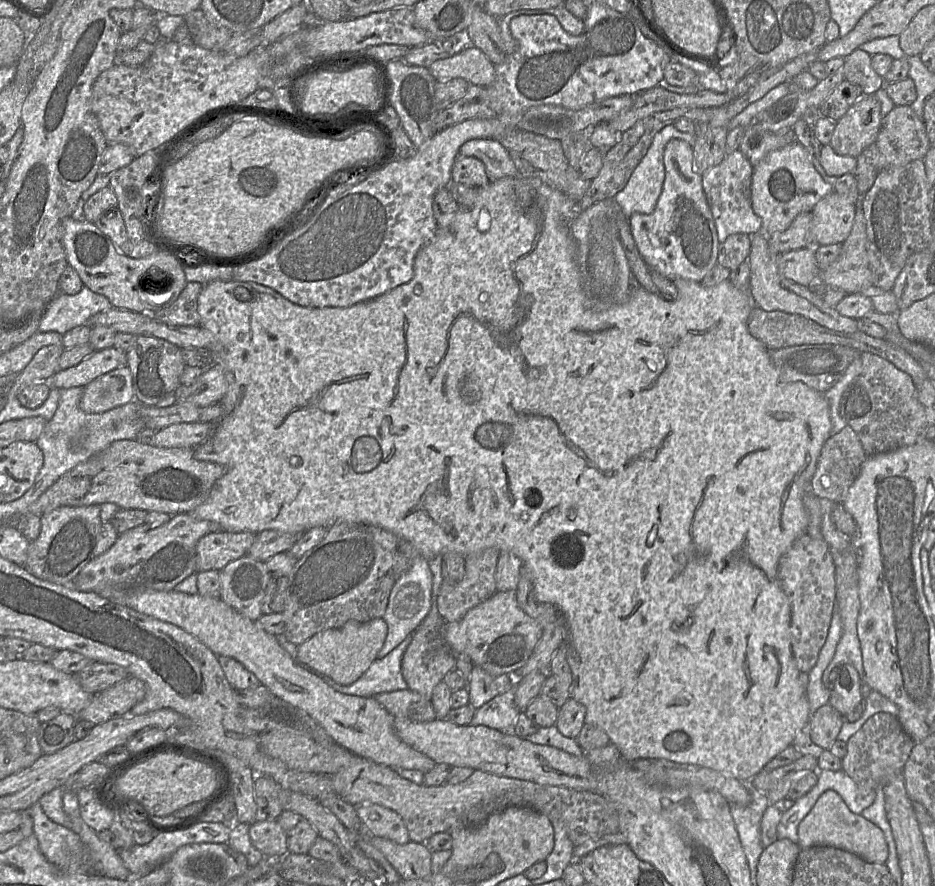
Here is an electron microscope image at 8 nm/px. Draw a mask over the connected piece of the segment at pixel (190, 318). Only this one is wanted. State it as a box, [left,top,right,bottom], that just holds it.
[155,282,203,326]

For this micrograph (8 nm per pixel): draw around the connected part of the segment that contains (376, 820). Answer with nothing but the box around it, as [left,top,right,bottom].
[356,804,410,845]

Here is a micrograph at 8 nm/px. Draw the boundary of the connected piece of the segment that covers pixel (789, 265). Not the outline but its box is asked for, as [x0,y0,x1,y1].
[777,246,822,288]

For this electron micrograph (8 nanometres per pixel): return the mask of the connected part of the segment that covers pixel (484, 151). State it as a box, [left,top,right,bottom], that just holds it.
[459,140,519,181]

